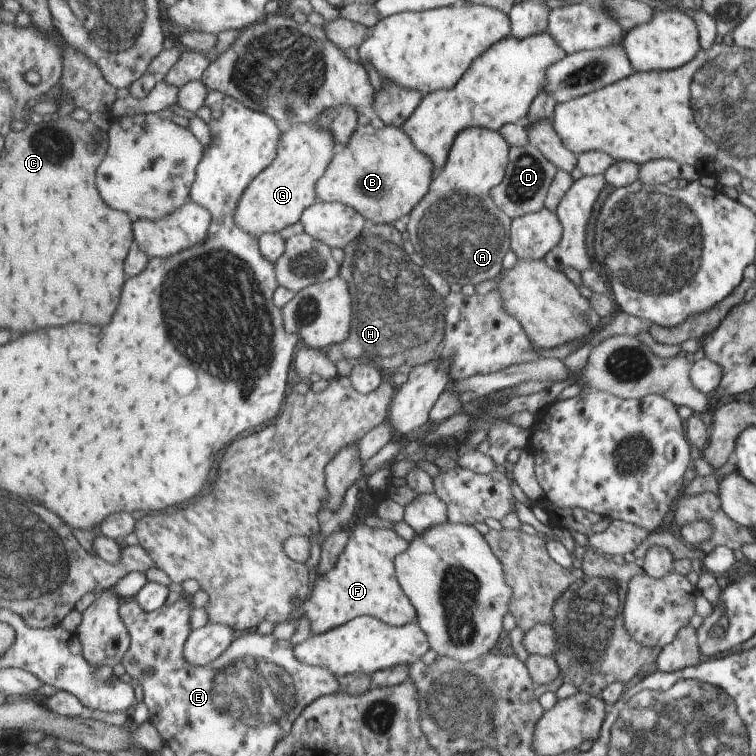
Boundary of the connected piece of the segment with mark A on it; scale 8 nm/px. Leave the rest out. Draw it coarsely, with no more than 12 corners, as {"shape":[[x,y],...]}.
{"shape":[[458,134],[406,237],[456,286],[500,278],[510,144]]}

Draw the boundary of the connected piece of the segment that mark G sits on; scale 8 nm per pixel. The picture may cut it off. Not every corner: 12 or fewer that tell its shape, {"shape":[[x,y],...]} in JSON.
{"shape":[[315,124],[286,128],[236,223],[260,239],[300,221],[336,149]]}

